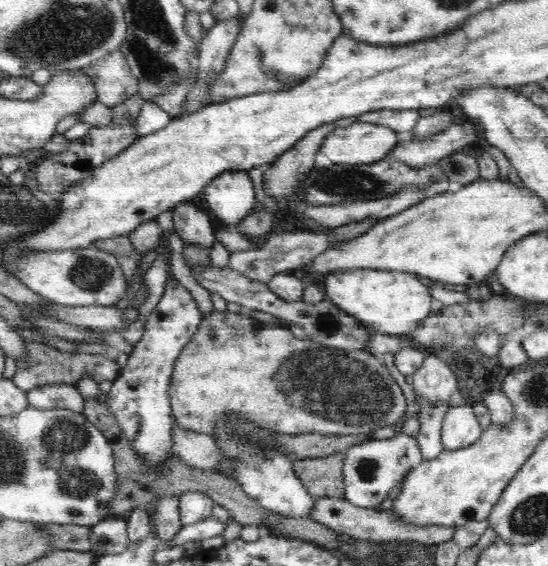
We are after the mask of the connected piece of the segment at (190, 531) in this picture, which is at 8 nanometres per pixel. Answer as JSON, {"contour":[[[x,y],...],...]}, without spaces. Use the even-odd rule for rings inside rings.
{"contour":[[[213,515],[192,525],[184,525],[173,539],[166,540],[164,543],[174,546],[187,547],[191,545],[192,541],[202,541],[203,539],[210,539],[216,535],[223,535],[226,531],[226,522],[220,520]]]}

